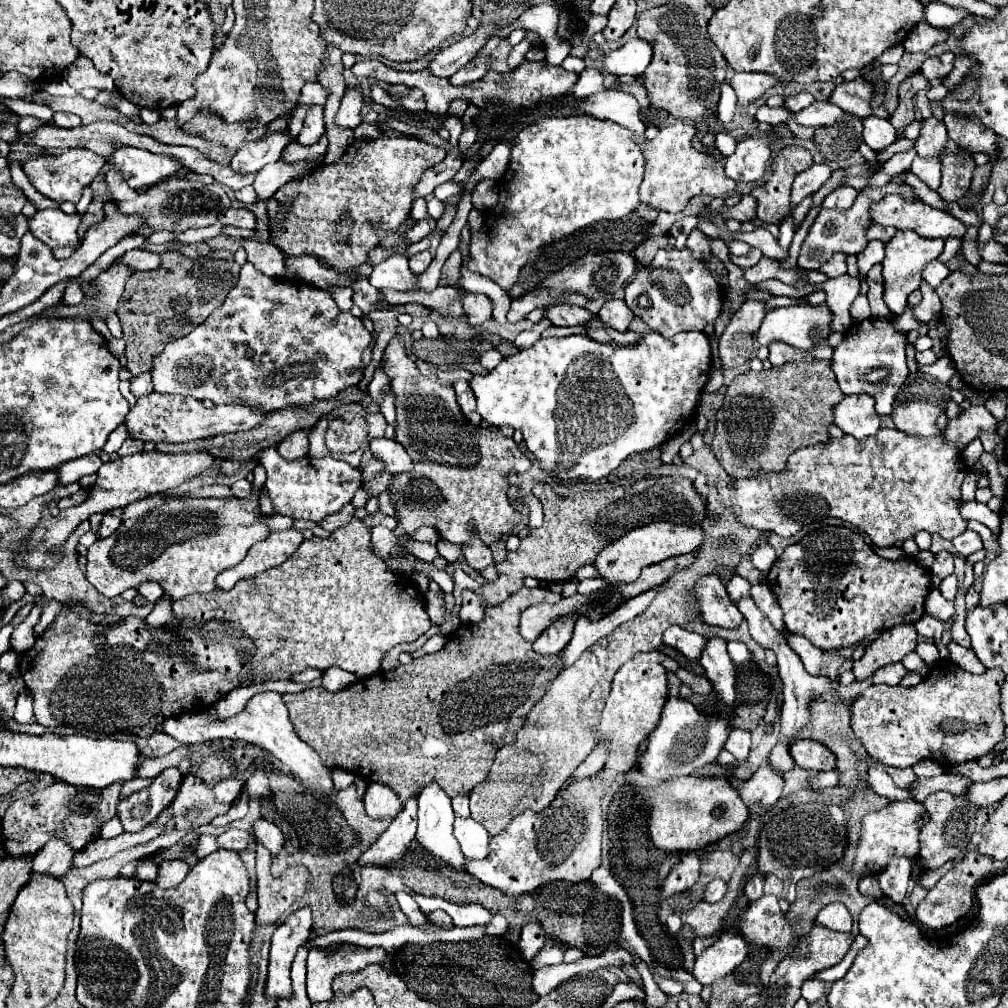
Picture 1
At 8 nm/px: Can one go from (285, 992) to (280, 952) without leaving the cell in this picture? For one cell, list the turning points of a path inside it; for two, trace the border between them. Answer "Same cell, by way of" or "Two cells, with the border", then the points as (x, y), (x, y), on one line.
Same cell, by way of (281, 972)

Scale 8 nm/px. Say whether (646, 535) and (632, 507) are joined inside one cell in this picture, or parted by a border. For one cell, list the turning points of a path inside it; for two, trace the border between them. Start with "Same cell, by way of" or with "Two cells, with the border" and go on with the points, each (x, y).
Two cells, with the border (607, 545), (612, 544), (612, 541), (619, 540), (619, 538), (628, 534), (631, 530), (652, 524), (653, 522), (667, 521), (684, 524)

